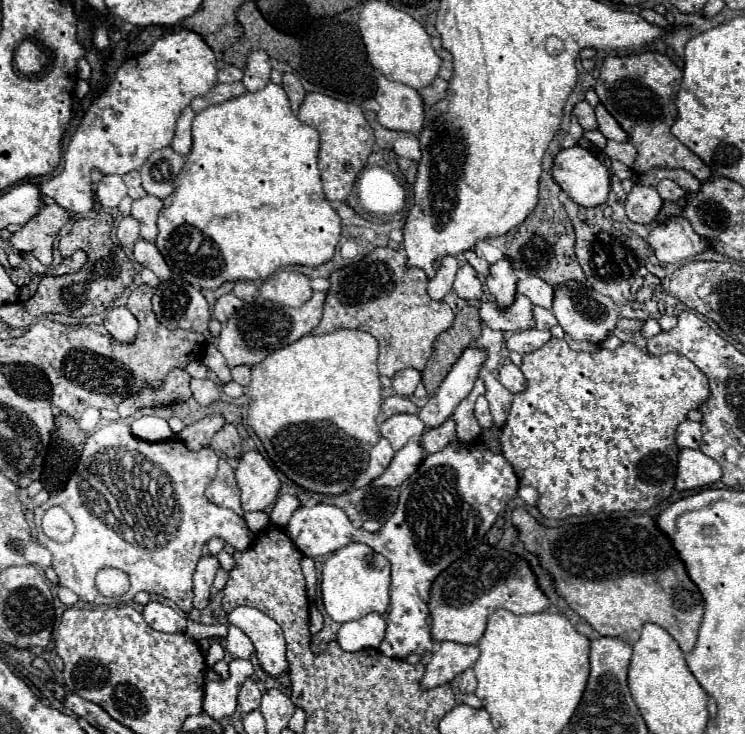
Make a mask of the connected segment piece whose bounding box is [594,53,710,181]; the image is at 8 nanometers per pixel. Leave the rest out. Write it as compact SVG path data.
M642 53L642 55L626 55L626 57L608 57L598 69L598 81L594 91L600 97L600 103L608 109L608 113L622 125L622 129L630 135L630 143L636 147L638 155L632 171L644 173L650 167L666 167L666 169L686 169L698 181L710 179L710 169L696 157L686 145L682 145L672 133L670 127L676 119L676 93L680 89L682 71L660 53Z

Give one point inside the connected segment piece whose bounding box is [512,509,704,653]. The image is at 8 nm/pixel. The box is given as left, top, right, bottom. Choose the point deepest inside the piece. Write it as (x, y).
(618, 574)

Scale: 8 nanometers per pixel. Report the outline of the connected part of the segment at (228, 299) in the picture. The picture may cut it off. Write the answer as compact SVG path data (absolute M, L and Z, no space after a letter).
M228 293L228 295L224 295L224 297L220 297L216 301L216 305L214 305L214 317L220 323L226 323L230 319L230 315L236 313L240 307L242 307L242 301L234 293Z

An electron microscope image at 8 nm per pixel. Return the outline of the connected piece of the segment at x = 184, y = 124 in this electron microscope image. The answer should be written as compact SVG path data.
M186 107L178 119L178 127L176 127L176 135L172 141L172 149L180 155L188 155L192 149L192 121L194 121L194 111L190 107Z

